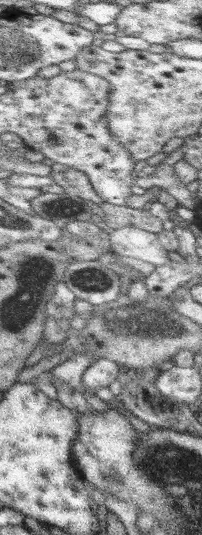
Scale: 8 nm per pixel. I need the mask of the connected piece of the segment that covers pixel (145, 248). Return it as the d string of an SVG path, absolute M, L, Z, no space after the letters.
M115 229L108 232L111 253L133 257L153 266L165 265L170 260L155 234L142 230Z

